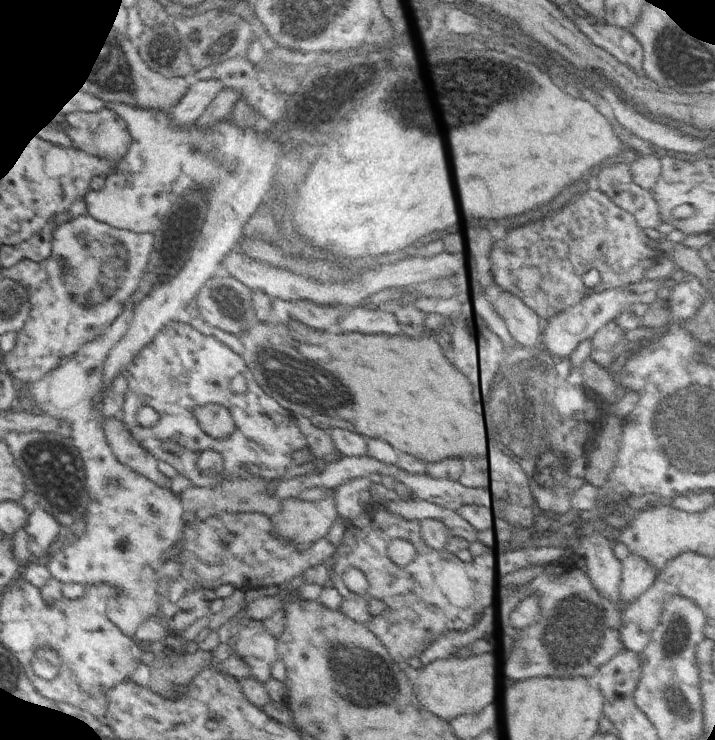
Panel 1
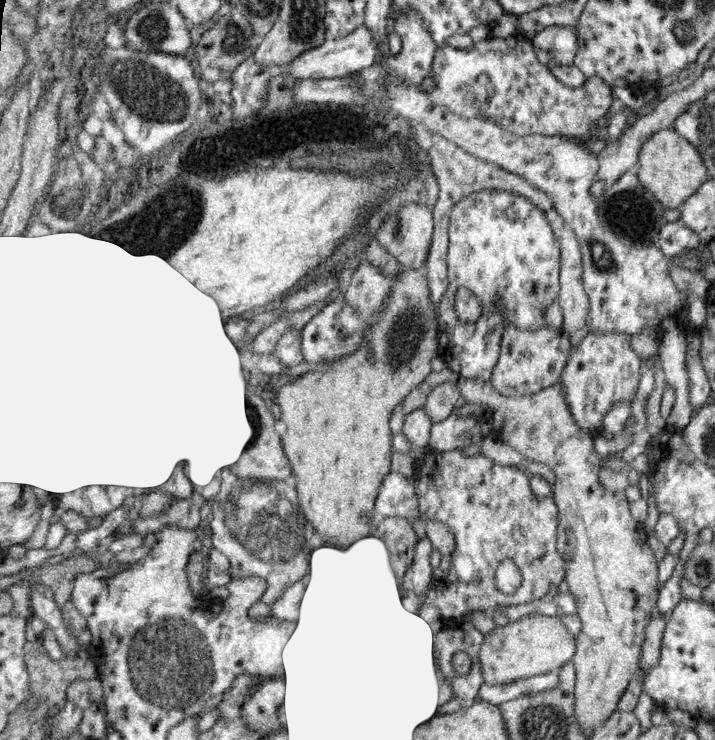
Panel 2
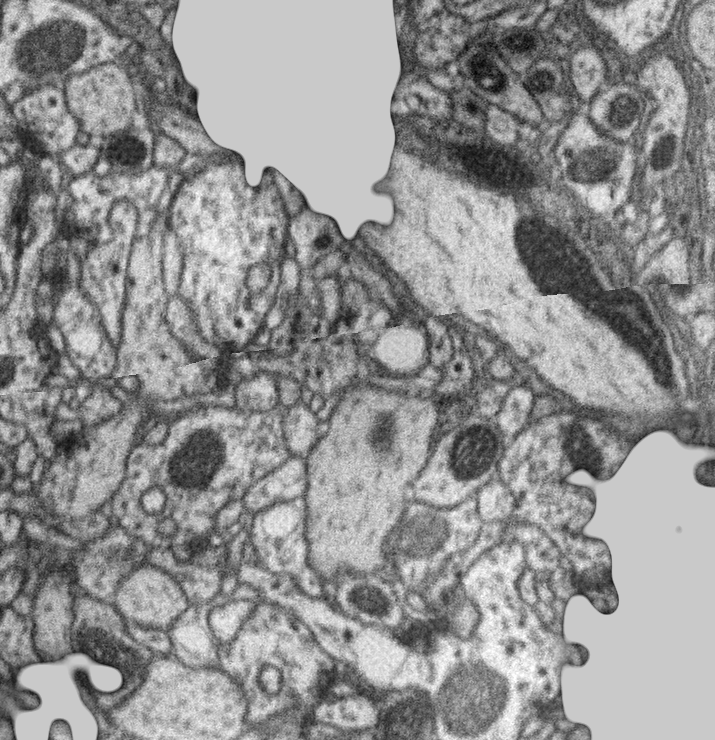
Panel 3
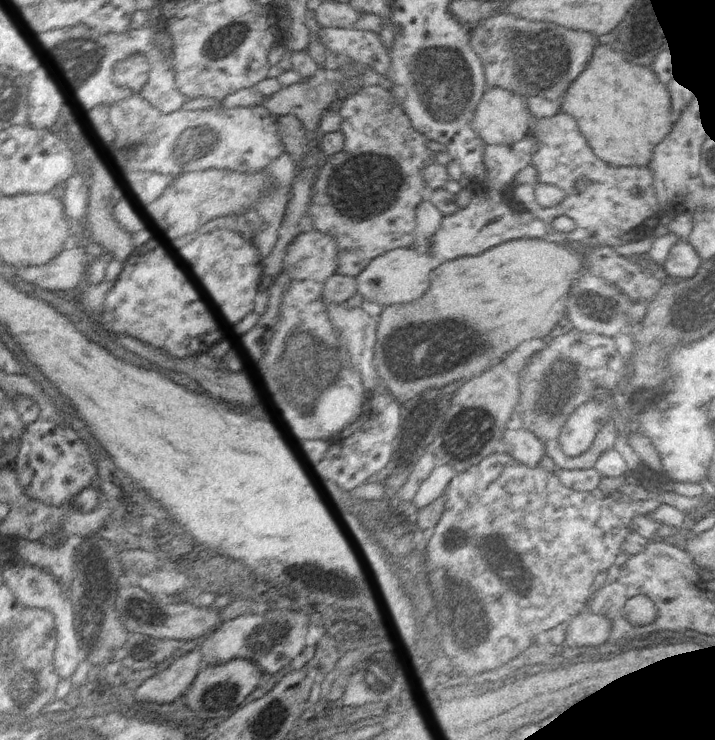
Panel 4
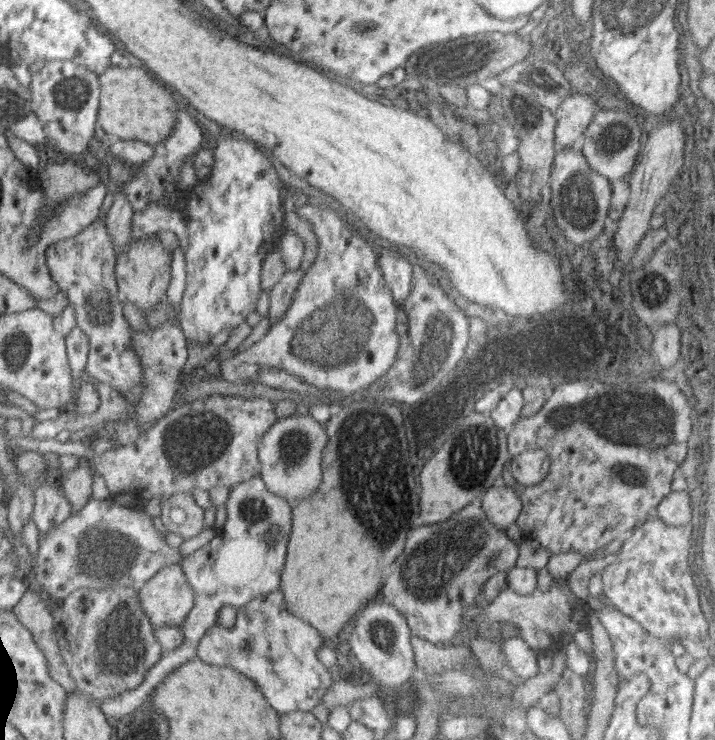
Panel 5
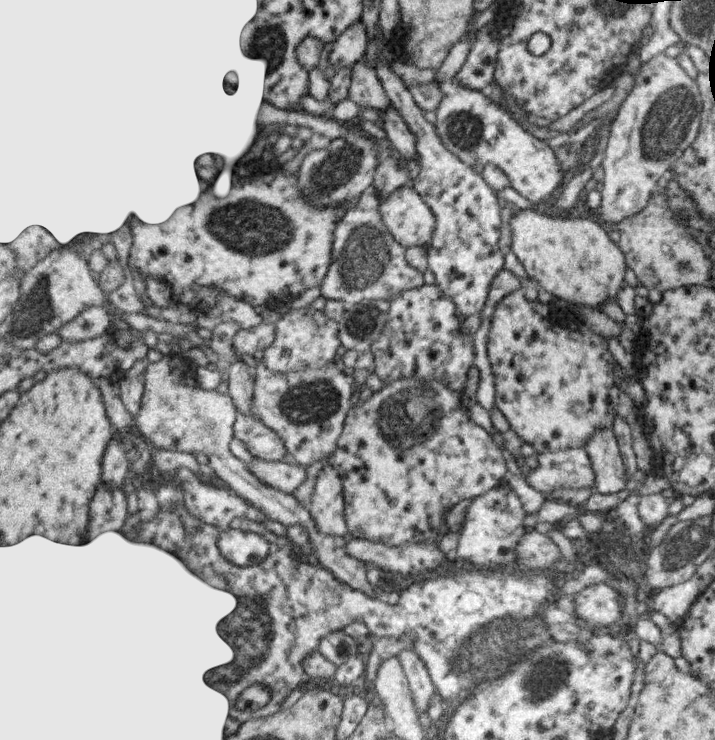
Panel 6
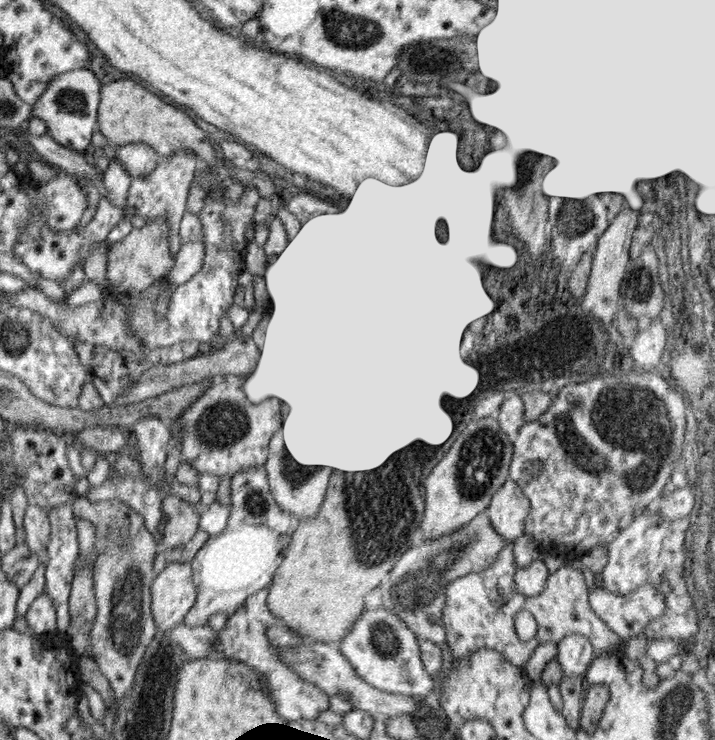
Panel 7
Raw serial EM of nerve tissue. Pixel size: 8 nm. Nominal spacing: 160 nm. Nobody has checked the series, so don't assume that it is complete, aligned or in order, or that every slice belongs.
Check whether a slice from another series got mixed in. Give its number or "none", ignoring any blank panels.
6

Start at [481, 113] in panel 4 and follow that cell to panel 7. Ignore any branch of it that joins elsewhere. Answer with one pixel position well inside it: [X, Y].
[173, 596]

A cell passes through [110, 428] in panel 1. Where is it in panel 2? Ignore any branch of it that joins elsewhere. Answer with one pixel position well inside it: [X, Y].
[571, 300]

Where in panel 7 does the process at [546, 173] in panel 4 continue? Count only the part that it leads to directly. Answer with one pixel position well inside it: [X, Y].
[243, 639]

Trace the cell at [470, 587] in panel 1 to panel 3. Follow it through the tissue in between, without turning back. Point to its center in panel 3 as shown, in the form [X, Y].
[213, 455]

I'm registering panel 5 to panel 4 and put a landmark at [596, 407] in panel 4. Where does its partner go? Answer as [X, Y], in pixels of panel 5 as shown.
[470, 588]

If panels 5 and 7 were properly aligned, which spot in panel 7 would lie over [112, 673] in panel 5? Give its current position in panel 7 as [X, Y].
[113, 679]

